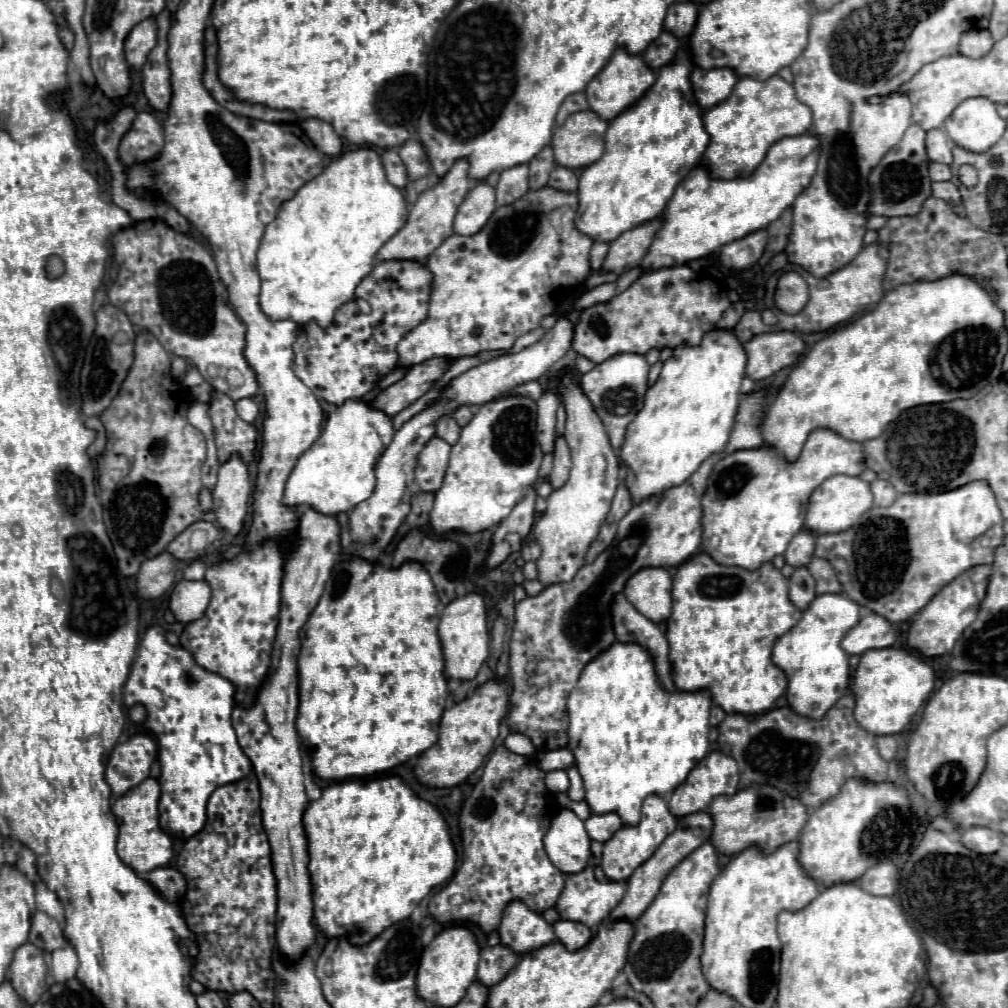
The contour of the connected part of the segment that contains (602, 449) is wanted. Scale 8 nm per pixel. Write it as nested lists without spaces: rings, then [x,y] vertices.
[[[569,367],[561,369],[557,391],[567,411],[565,441],[571,449],[573,467],[567,483],[547,497],[547,509],[537,517],[537,523],[533,527],[535,541],[543,551],[537,559],[539,581],[545,585],[569,581],[583,567],[585,553],[599,535],[599,529],[611,509],[611,501],[619,485],[617,453],[609,443],[603,421],[599,419],[591,401],[579,385],[579,375]]]

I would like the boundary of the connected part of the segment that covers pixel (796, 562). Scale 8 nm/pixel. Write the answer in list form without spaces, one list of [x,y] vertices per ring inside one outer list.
[[[801,529],[789,543],[785,551],[785,561],[793,567],[803,567],[809,565],[811,555],[815,551],[815,535],[807,529]]]

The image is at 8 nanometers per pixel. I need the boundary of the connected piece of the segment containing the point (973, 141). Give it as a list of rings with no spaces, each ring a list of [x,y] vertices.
[[[985,97],[965,99],[943,123],[949,139],[969,151],[987,151],[1005,133],[1007,121],[999,117],[997,105]]]

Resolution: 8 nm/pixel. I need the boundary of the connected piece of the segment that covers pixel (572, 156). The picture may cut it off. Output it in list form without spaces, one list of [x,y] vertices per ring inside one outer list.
[[[591,109],[569,115],[569,119],[555,129],[551,141],[555,161],[569,169],[581,169],[595,163],[605,149],[603,135],[607,125],[609,123]]]

